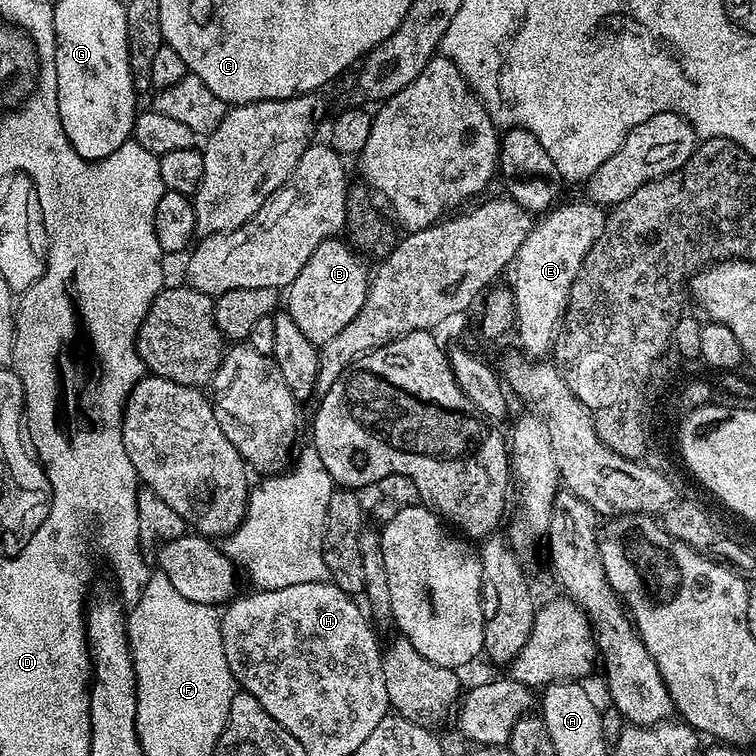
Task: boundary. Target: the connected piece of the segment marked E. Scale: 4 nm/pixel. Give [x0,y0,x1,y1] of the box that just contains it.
[510,203,605,358]

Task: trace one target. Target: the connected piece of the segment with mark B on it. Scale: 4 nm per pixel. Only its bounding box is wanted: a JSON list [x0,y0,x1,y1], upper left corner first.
[286,238,370,346]

